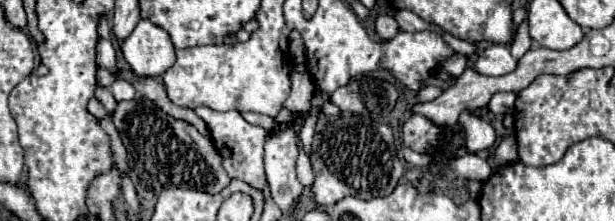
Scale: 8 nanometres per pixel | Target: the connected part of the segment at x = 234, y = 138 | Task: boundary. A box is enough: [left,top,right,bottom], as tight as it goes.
[196,107,272,189]

